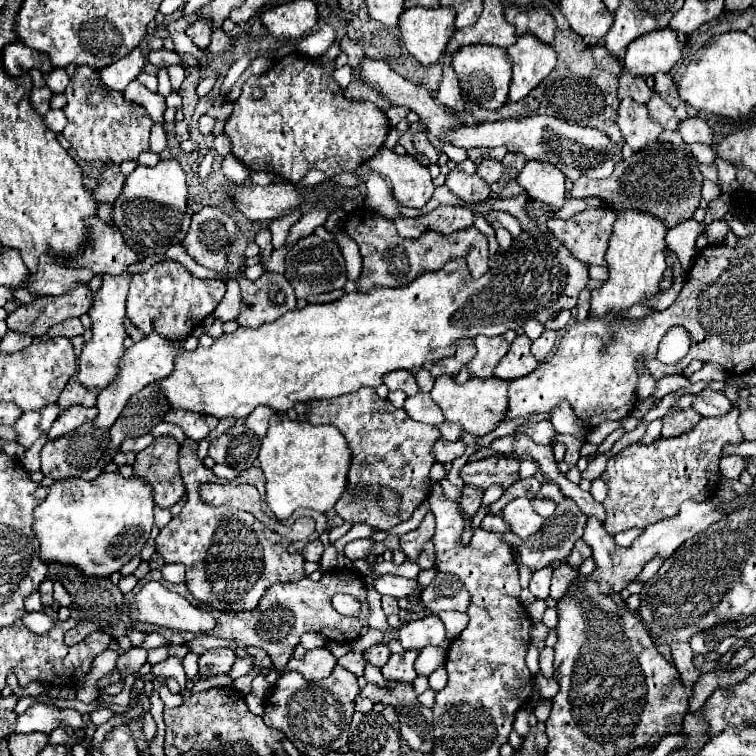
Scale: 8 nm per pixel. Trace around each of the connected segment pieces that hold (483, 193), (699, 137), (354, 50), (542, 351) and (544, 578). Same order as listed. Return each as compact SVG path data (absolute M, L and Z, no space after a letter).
M454 168L446 176L446 186L450 188L452 194L478 204L484 202L490 196L490 186L476 174L466 174L460 168Z
M686 118L678 124L678 132L684 142L702 142L702 144L712 144L712 130L702 118Z
M344 36L344 38L340 40L340 50L348 54L348 64L350 64L352 68L356 68L356 66L360 64L360 60L364 58L364 52L362 52L362 46L360 46L358 42L350 40L348 36Z
M546 330L540 338L536 338L532 342L532 354L534 354L534 358L542 362L550 354L550 350L554 348L554 342L556 342L556 332Z
M548 566L548 568L542 568L542 570L538 570L538 572L534 572L528 590L530 590L536 598L548 598L550 576L552 576L552 568L550 568L550 566Z

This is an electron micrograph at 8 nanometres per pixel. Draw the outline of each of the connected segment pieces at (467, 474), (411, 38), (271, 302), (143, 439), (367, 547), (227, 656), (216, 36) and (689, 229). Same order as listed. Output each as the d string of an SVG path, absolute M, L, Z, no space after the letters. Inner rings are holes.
M494 454L482 460L474 460L462 466L460 478L464 480L466 486L474 486L480 490L486 490L492 484L502 486L508 490L514 482L520 480L518 468L520 468L520 456L504 456L504 454Z
M422 6L404 10L398 28L402 32L406 50L424 66L438 62L446 50L450 36L456 32L454 16L456 12L444 6L436 10Z
M264 270L264 274L252 282L244 276L237 279L242 295L242 310L236 318L240 326L262 326L264 322L274 322L282 314L296 308L296 296L292 284L284 274L274 274Z
M144 434L144 436L138 436L138 438L128 438L128 440L122 442L120 452L140 452L140 450L144 450L152 440L154 440L152 434Z
M358 538L350 544L346 544L344 548L344 554L350 558L350 560L358 560L358 558L368 558L370 552L374 548L374 542L370 538Z
M218 648L218 650L204 652L200 656L200 680L220 676L220 674L230 674L234 660L236 660L236 654L230 648Z
M214 30L214 32L212 32L212 42L210 42L210 46L208 46L208 52L214 54L214 56L224 54L224 52L228 52L228 50L232 48L232 44L234 44L234 38L226 36L224 30Z
M686 220L684 224L670 228L666 234L666 246L672 248L672 252L678 256L685 273L693 266L694 259L692 258L696 257L694 242L700 232L702 232L702 226L696 220Z

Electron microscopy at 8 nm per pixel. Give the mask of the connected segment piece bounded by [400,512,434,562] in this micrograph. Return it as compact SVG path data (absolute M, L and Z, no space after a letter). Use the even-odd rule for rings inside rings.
M428 512L428 514L424 516L422 524L420 524L416 530L412 530L412 532L408 532L408 534L404 534L404 536L400 538L400 548L402 548L402 552L406 554L406 560L416 562L418 556L420 556L420 552L422 552L422 546L424 546L432 536L434 536L434 514Z

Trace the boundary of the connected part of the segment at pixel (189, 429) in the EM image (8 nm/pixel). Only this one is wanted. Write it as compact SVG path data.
M168 412L164 416L164 422L172 422L182 428L182 432L190 440L202 440L208 436L210 428L206 424L204 416L196 416L196 412Z

